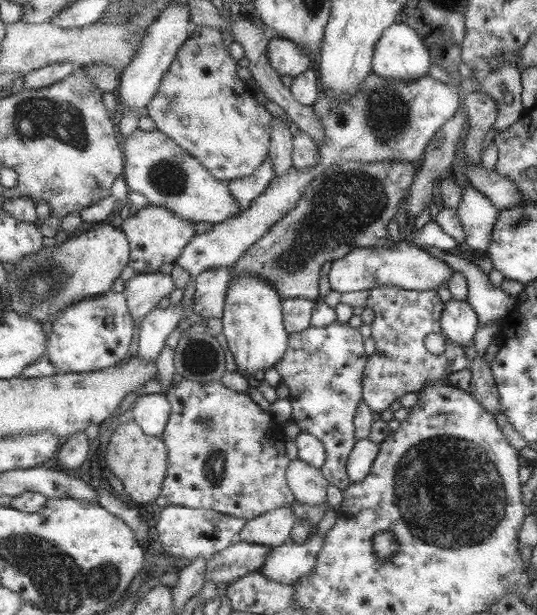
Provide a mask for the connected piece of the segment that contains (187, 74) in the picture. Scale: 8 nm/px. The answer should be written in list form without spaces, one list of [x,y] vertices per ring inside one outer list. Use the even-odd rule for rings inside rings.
[[[193,27],[191,33],[191,38],[189,38],[188,42],[181,48],[179,55],[175,58],[175,62],[173,62],[169,71],[165,74],[165,79],[163,83],[161,83],[159,93],[149,104],[147,115],[156,123],[156,128],[177,141],[191,156],[198,158],[219,181],[229,183],[252,176],[256,170],[262,166],[263,162],[267,160],[267,154],[270,154],[271,132],[273,132],[273,123],[271,122],[274,121],[274,117],[271,116],[271,112],[269,112],[265,106],[262,106],[262,104],[255,100],[255,96],[253,96],[251,90],[249,90],[249,82],[241,80],[241,78],[237,76],[237,72],[239,72],[241,68],[238,61],[235,60],[235,58],[229,54],[229,50],[225,48],[225,42],[223,42],[223,38],[221,38],[220,30],[210,27]]]

